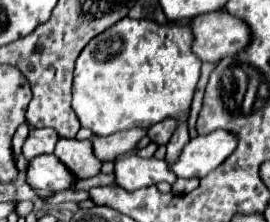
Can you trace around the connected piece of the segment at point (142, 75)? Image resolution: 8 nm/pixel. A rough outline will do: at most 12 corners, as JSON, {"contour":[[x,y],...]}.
{"contour":[[122,18],[80,52],[72,110],[96,136],[174,118],[202,62],[186,24]]}

